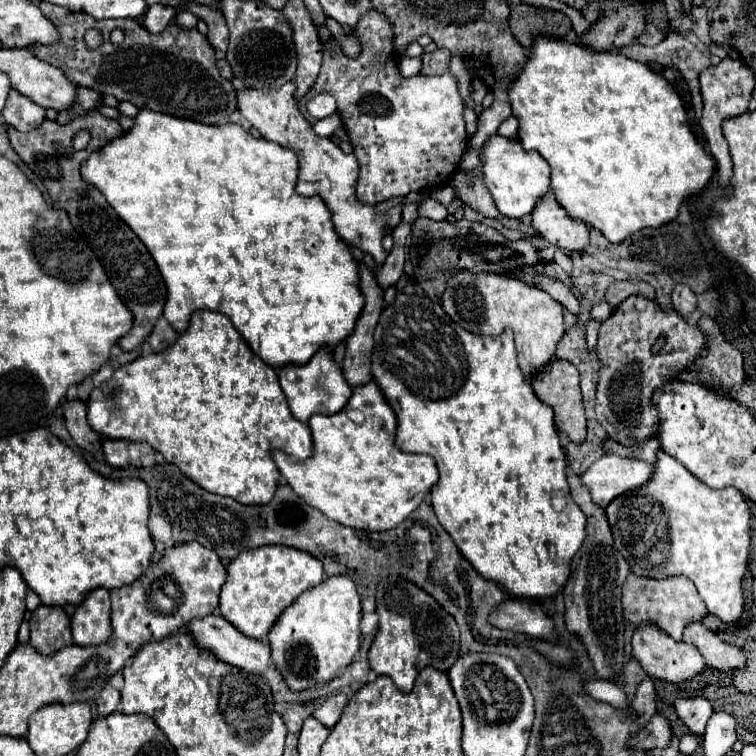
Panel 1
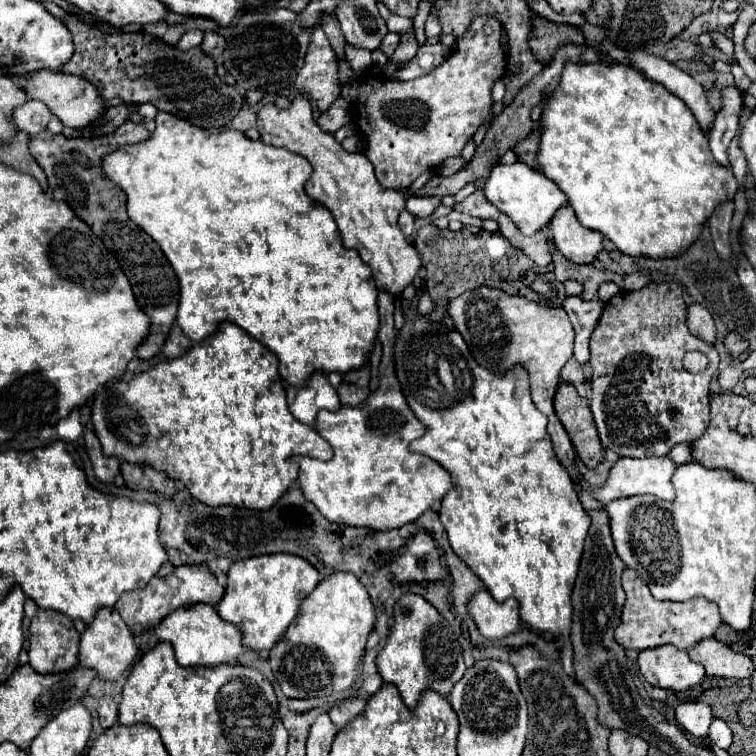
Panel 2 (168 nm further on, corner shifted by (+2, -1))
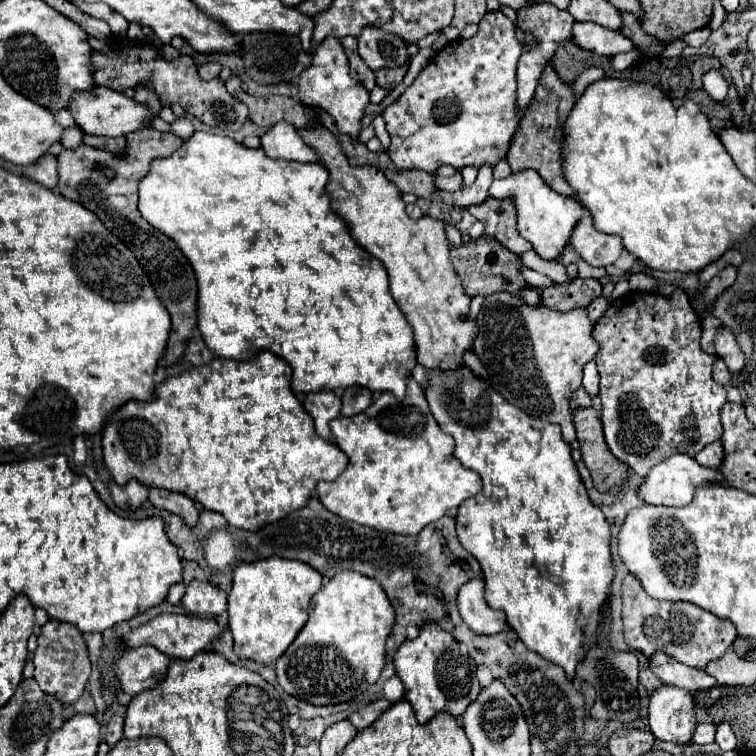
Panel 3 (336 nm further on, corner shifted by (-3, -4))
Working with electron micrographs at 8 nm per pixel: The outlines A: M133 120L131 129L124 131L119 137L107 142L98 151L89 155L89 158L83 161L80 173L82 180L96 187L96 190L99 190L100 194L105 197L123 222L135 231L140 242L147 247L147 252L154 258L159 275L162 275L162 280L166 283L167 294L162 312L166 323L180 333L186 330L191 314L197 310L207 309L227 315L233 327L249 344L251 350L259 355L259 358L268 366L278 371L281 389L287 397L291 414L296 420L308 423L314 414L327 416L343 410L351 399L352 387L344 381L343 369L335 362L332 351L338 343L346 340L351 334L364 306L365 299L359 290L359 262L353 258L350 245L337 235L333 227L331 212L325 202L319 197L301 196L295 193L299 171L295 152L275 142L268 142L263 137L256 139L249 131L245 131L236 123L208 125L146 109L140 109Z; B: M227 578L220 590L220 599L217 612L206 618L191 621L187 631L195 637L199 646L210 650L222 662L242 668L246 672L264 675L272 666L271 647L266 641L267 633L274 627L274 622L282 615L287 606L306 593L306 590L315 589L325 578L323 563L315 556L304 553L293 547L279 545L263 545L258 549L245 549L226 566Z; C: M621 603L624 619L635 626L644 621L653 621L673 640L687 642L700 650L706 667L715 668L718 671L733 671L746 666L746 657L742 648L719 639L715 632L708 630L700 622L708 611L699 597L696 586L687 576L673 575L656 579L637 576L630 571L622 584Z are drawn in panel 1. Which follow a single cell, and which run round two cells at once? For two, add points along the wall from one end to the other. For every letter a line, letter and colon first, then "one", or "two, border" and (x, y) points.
A: two, border (331, 351), (326, 346), (322, 346), (304, 363), (285, 363), (276, 369)
B: two, border (217, 612), (249, 637), (264, 640)
C: two, border (699, 621), (691, 621), (683, 629), (681, 634), (682, 640)

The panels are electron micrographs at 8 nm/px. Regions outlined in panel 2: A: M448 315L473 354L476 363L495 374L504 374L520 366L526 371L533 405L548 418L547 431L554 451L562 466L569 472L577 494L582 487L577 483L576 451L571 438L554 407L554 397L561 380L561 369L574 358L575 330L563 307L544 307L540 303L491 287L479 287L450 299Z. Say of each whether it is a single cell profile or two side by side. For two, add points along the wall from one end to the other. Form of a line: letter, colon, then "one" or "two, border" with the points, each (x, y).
A: one

